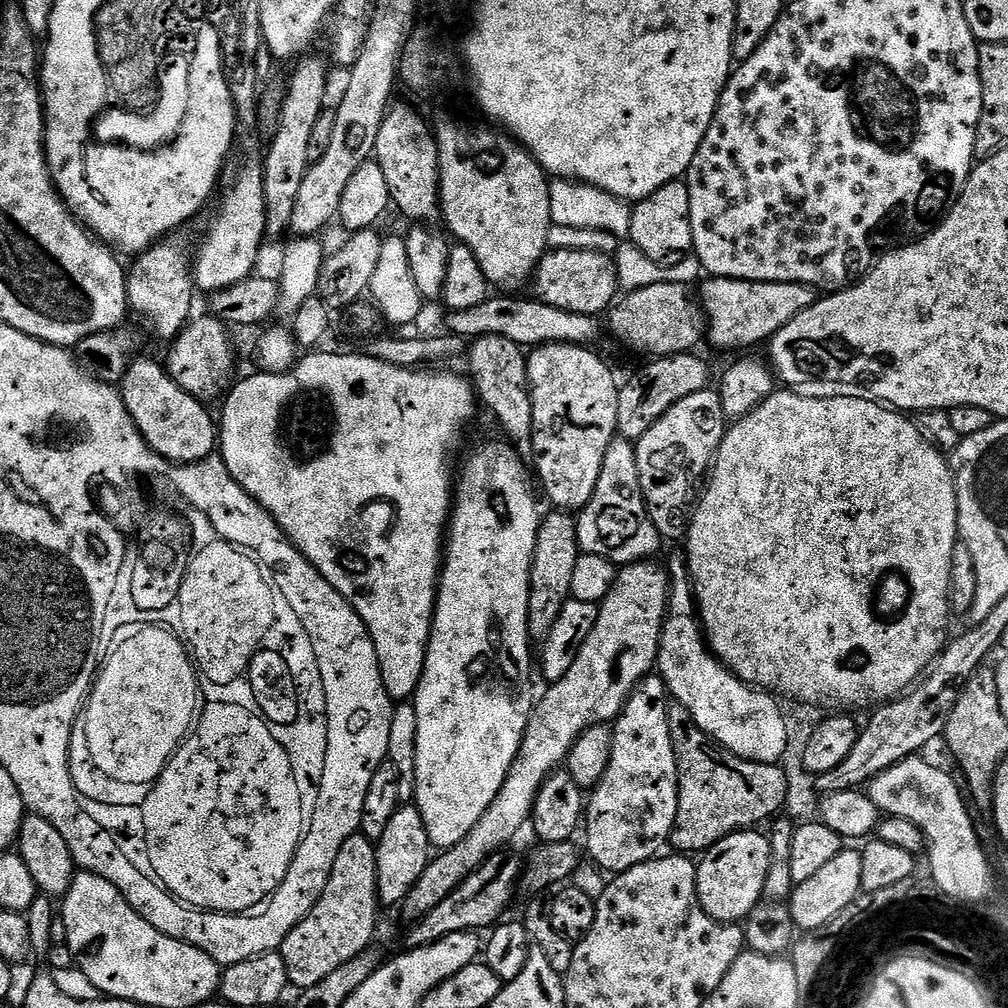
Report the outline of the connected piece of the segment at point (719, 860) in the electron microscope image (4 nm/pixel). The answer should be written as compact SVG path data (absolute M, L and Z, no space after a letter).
M741 830L722 837L707 849L696 864L696 901L702 911L712 920L721 922L740 922L751 916L752 907L759 904L766 885L771 864L771 848L771 839L765 834L763 836L760 830Z

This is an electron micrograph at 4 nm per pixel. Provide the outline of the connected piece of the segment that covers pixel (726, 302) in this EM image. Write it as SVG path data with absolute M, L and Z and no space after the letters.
M712 278L707 281L709 284L704 288L704 308L708 311L708 332L706 328L706 336L712 339L712 344L716 348L748 348L751 344L760 344L771 341L778 330L782 330L782 326L786 326L786 322L790 322L802 310L809 308L811 304L815 304L818 296L813 289L806 284L752 284L748 280L721 280Z

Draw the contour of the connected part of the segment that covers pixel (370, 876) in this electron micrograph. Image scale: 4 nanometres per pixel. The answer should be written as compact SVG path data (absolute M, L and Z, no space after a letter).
M362 835L346 838L338 858L334 858L334 870L330 870L330 882L322 890L322 898L314 902L314 910L286 934L278 949L286 966L288 983L296 990L318 986L326 974L334 974L338 966L346 966L352 958L372 943L377 935L376 908L376 844Z

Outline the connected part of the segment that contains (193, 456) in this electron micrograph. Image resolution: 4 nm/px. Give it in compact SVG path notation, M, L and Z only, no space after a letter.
M133 359L128 365L128 372L122 381L122 395L124 405L132 416L132 421L144 436L144 441L150 445L153 452L174 464L195 464L197 460L206 460L218 448L218 428L212 424L212 416L207 412L205 405L191 396L186 390L177 386L172 377L167 375L163 367L160 368L152 360Z

